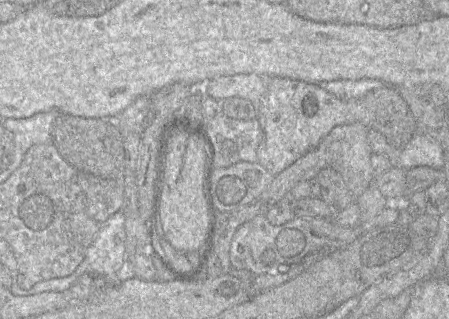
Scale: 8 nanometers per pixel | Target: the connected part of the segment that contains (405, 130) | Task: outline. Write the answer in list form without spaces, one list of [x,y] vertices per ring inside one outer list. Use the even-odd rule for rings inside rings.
[[[285,77],[266,78],[267,90],[258,103],[252,103],[256,109],[256,118],[262,130],[262,140],[257,148],[258,163],[276,176],[293,164],[307,152],[316,148],[319,143],[336,126],[361,123],[369,129],[379,131],[393,147],[403,150],[416,134],[416,121],[407,103],[397,88],[383,86],[374,89],[360,98],[340,99],[322,89],[319,85]]]

